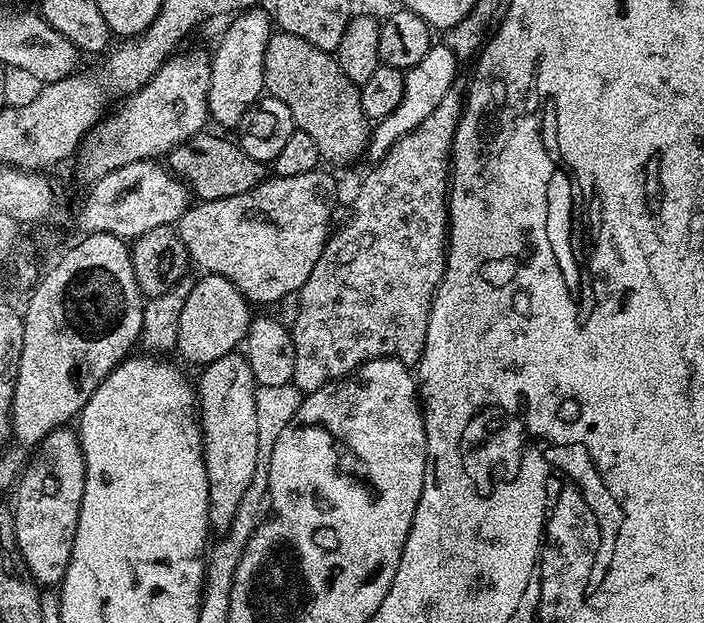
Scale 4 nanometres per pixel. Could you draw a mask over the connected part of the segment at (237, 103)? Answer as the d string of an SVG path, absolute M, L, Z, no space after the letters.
M253 6L245 8L227 21L228 29L216 44L216 53L211 53L212 73L208 83L208 114L222 127L239 125L242 114L250 105L255 104L265 91L264 59L268 39L274 31L274 20L264 8Z

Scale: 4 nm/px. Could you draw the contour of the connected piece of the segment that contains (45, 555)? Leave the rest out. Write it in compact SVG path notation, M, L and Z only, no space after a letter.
M71 427L56 428L50 434L46 434L39 446L31 453L30 459L23 465L22 475L15 485L16 504L14 503L14 515L16 523L16 538L18 550L24 559L29 574L37 585L59 585L64 579L64 571L70 562L70 554L74 546L74 534L78 526L78 514L82 506L82 494L84 493L84 455L77 433L71 432Z

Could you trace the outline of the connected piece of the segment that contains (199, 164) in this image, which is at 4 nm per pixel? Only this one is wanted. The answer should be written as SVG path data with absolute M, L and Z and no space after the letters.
M208 135L191 136L185 144L179 144L166 156L172 175L180 177L188 185L197 201L234 198L234 194L246 194L246 190L264 181L265 165L244 153L235 139L223 140L220 136Z

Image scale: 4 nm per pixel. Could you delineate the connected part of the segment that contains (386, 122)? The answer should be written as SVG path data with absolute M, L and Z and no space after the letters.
M436 42L426 54L426 58L422 58L422 62L418 62L404 72L402 102L398 102L397 108L392 113L386 114L386 118L379 120L371 129L368 138L367 159L372 159L372 162L381 160L394 146L394 142L398 142L403 136L410 134L410 130L414 130L414 126L421 124L442 103L442 98L446 98L446 94L457 83L456 67L458 67L456 55L448 48L447 43Z

